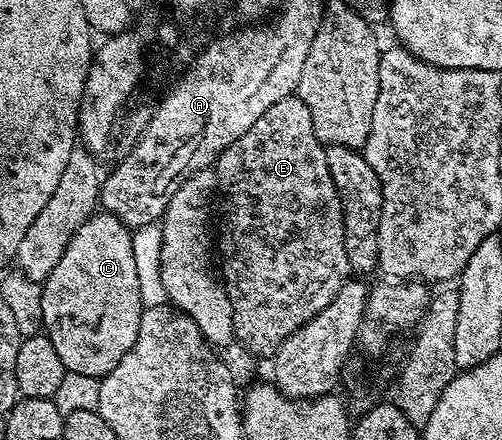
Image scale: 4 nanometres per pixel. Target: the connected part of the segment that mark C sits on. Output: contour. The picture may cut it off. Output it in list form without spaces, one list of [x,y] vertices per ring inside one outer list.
[[[96,212],[74,233],[62,258],[42,283],[43,333],[54,344],[65,371],[101,379],[114,369],[126,352],[130,352],[130,348],[134,348],[134,340],[138,340],[138,324],[145,309],[138,292],[132,230],[118,220],[118,216]]]

